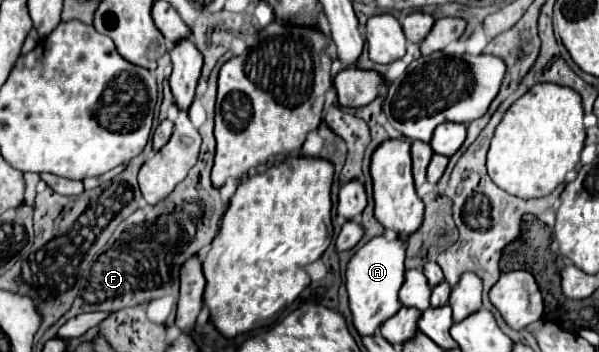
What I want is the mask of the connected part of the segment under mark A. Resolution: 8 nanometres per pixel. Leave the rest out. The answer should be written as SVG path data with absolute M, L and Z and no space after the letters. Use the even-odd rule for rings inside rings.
M383 232L381 236L371 238L365 246L361 246L349 260L345 272L345 286L349 296L349 306L353 312L353 324L361 336L377 334L381 322L391 318L401 308L399 288L403 284L405 274L405 240L393 232Z

